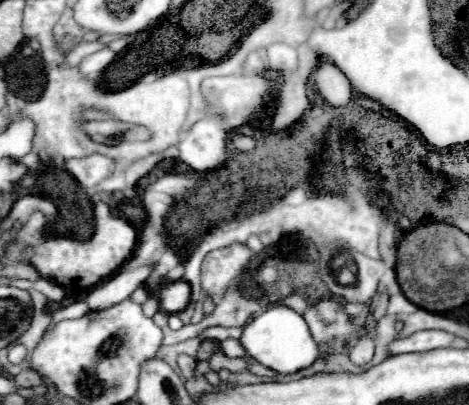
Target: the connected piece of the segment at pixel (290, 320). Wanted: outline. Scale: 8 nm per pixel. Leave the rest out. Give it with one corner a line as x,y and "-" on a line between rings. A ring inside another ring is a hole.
286,305
270,307
264,313
260,313
258,317
254,317
244,327
240,343
242,343
244,351
254,361
258,361
264,367
268,367
268,369
272,369
276,373
282,373
282,375
290,375
290,373
296,373
300,369
306,369
318,357
318,345
312,339
304,317
298,315
294,309
290,309

